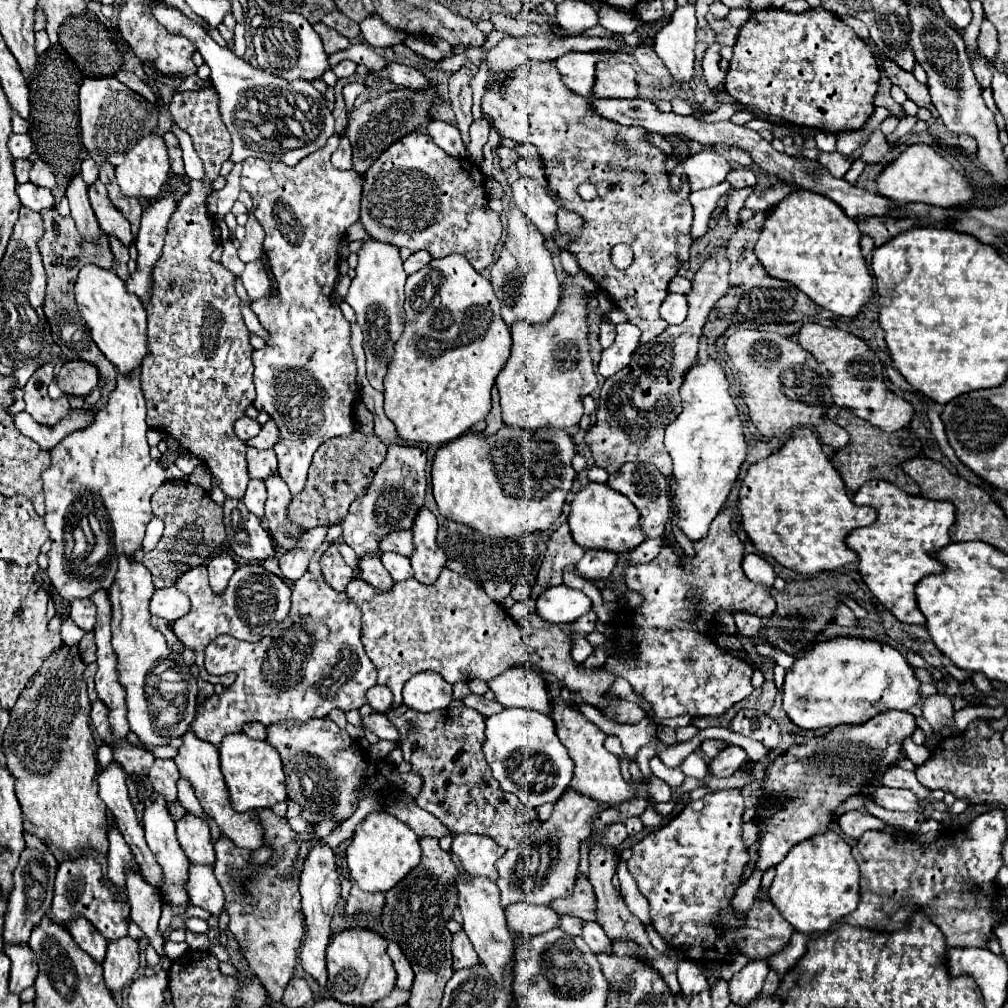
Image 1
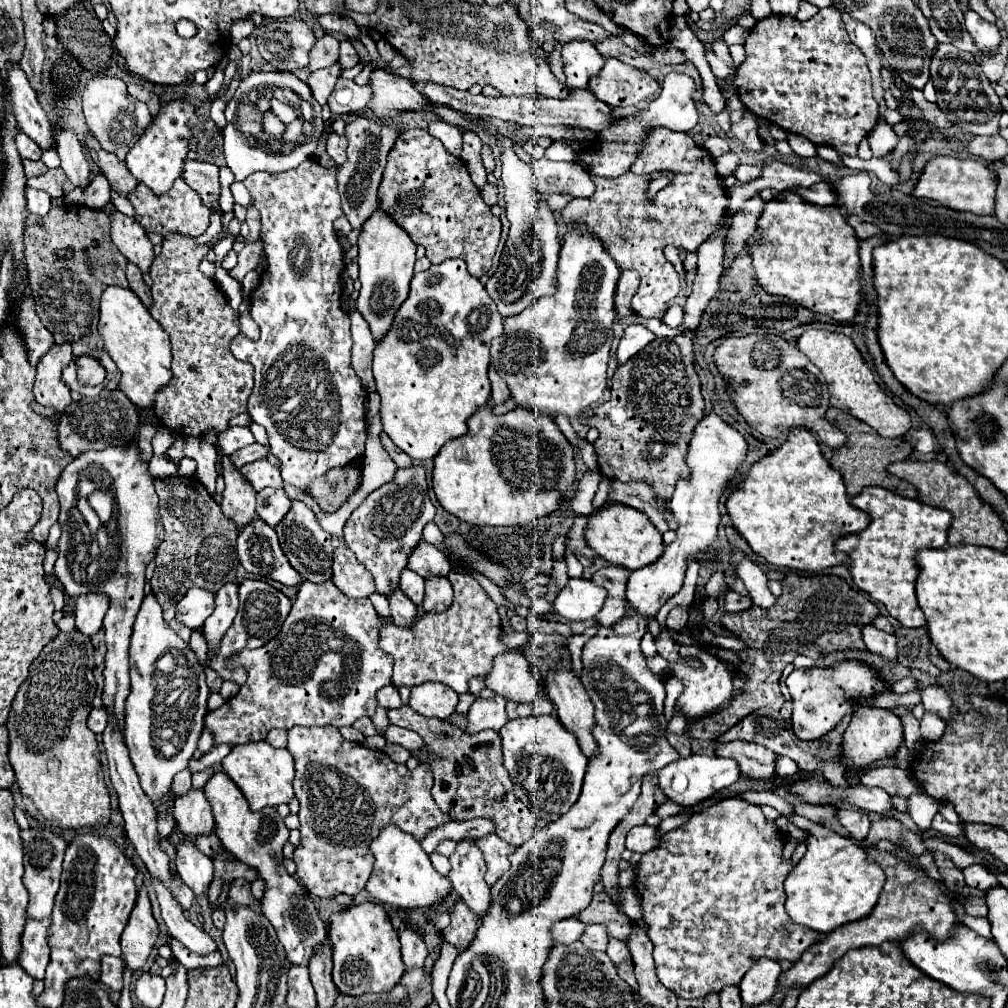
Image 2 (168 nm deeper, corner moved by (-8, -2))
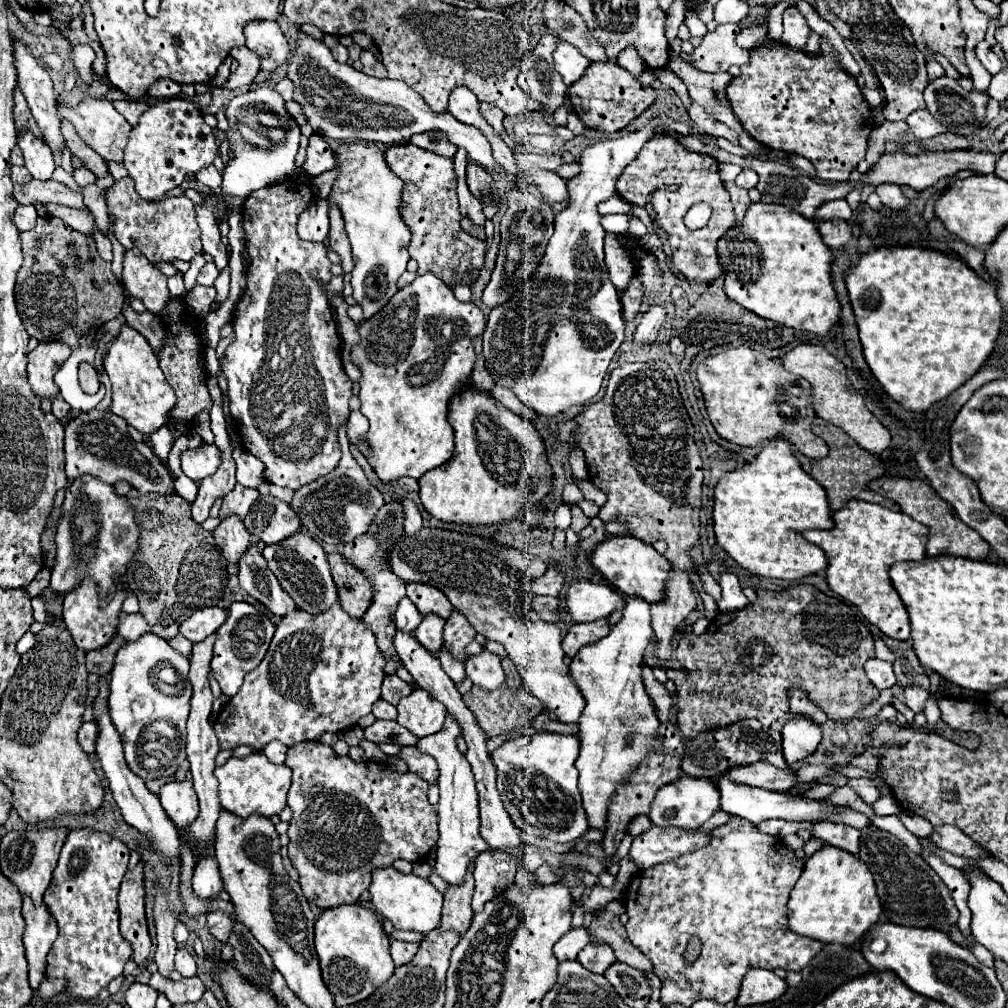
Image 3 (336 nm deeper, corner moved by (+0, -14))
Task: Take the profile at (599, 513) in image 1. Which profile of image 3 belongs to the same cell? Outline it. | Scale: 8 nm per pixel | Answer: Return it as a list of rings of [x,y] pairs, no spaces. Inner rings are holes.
[[[632,535],[612,537],[598,543],[592,553],[592,567],[624,595],[644,597],[648,603],[658,603],[660,599],[664,599],[664,587],[668,581],[668,573],[672,569],[672,565],[668,565],[664,555],[660,555],[652,545]]]

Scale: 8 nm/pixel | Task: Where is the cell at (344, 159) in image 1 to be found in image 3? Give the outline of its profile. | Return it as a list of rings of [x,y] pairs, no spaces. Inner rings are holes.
[[[314,133],[308,141],[308,149],[306,149],[306,161],[302,165],[302,169],[312,175],[318,177],[324,171],[330,171],[334,167],[334,155],[330,145],[322,139],[322,135]]]

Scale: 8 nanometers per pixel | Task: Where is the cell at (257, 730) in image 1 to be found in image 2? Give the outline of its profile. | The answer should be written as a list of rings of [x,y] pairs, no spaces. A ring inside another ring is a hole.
[[[272,729],[266,735],[266,743],[270,743],[272,747],[286,747],[286,731],[284,729]]]

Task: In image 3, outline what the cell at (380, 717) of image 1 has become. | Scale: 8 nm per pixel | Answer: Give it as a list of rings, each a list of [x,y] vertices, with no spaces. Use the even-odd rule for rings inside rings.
[[[404,747],[400,759],[404,759],[408,763],[408,769],[420,775],[428,785],[434,785],[438,781],[438,767],[430,755],[418,751],[416,747]]]

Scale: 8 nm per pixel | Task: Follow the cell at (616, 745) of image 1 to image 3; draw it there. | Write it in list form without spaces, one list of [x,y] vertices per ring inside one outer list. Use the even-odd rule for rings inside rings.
[[[680,777],[676,783],[664,785],[658,793],[656,799],[652,801],[652,809],[648,813],[650,821],[656,827],[700,827],[702,823],[706,823],[716,811],[720,809],[720,793],[716,789],[716,785],[708,779],[694,779],[694,777]]]

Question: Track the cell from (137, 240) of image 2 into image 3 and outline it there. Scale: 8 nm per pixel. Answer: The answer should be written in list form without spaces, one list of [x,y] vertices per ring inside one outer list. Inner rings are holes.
[[[136,247],[124,253],[124,285],[152,315],[160,317],[170,299],[166,275],[158,271]]]

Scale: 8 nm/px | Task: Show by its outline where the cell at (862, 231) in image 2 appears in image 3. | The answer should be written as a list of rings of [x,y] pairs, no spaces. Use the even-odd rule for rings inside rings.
[[[828,219],[828,221],[818,221],[818,231],[822,235],[822,241],[830,247],[830,249],[838,249],[844,247],[850,239],[852,239],[852,231],[850,225],[842,219]]]

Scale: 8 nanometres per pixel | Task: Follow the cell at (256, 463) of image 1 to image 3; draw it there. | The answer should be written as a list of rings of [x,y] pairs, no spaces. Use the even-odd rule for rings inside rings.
[[[236,483],[236,487],[224,495],[222,499],[222,507],[220,507],[220,519],[224,519],[226,515],[236,515],[238,519],[244,519],[250,505],[258,499],[258,491],[256,489],[248,489],[240,483]]]

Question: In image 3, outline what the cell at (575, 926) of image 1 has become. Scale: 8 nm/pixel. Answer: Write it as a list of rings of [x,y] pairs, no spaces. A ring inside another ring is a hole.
[[[588,943],[582,951],[580,951],[580,955],[578,955],[578,963],[582,965],[582,967],[586,967],[588,971],[592,971],[592,973],[604,973],[612,963],[616,961],[616,957],[614,957],[614,953],[612,953],[612,949],[608,947],[608,945],[598,945],[598,943]]]

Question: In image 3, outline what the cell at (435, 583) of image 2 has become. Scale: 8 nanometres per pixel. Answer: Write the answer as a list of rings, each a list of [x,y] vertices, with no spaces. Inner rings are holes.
[[[428,615],[414,631],[414,637],[422,647],[432,651],[432,655],[438,655],[438,651],[442,649],[442,627],[444,627],[444,619],[436,615]]]

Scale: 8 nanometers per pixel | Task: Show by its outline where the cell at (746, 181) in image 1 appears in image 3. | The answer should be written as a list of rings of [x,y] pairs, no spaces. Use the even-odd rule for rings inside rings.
[[[744,169],[744,171],[736,177],[736,185],[738,185],[738,187],[744,187],[744,189],[752,189],[752,187],[756,187],[756,183],[758,183],[756,171],[752,171],[752,169]]]

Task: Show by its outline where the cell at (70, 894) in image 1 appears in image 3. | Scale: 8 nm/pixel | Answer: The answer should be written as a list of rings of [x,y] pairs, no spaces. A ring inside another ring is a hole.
[[[72,829],[68,833],[68,839],[60,851],[58,865],[52,875],[52,883],[44,893],[44,903],[58,921],[58,939],[54,941],[52,951],[48,953],[46,959],[48,979],[66,977],[68,979],[68,987],[64,991],[66,997],[80,1001],[96,999],[100,989],[108,987],[108,983],[122,973],[124,963],[132,957],[132,947],[128,947],[128,941],[120,935],[118,929],[118,901],[116,901],[120,881],[128,869],[128,859],[130,859],[130,849],[120,839],[104,831]]]

